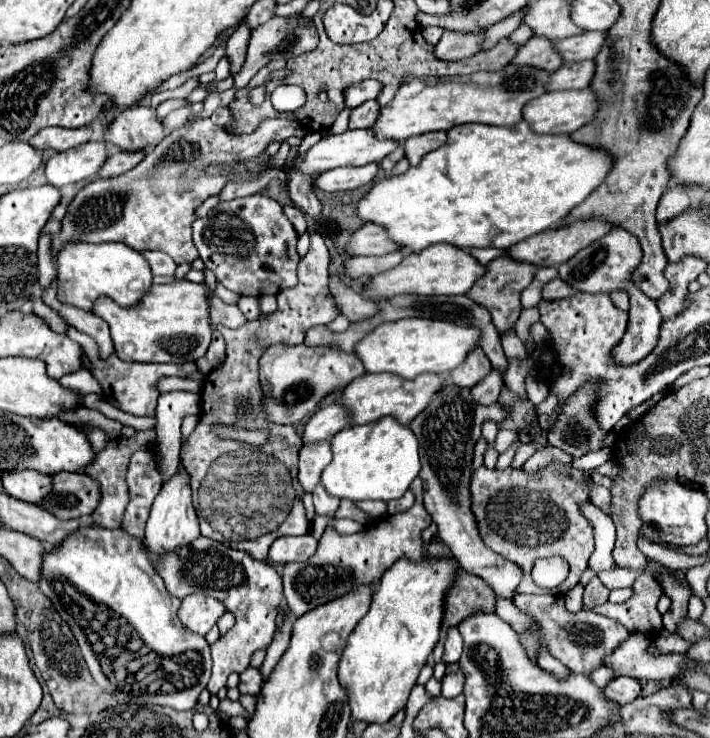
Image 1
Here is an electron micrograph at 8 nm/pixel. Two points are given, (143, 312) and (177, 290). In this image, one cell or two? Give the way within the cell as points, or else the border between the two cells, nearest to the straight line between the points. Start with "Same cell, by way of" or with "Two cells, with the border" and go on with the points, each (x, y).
Same cell, by way of (145, 314), (158, 305)

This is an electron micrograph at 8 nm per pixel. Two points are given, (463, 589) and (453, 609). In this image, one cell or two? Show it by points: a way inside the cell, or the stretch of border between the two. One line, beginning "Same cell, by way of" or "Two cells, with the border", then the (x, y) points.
Same cell, by way of (456, 600)

